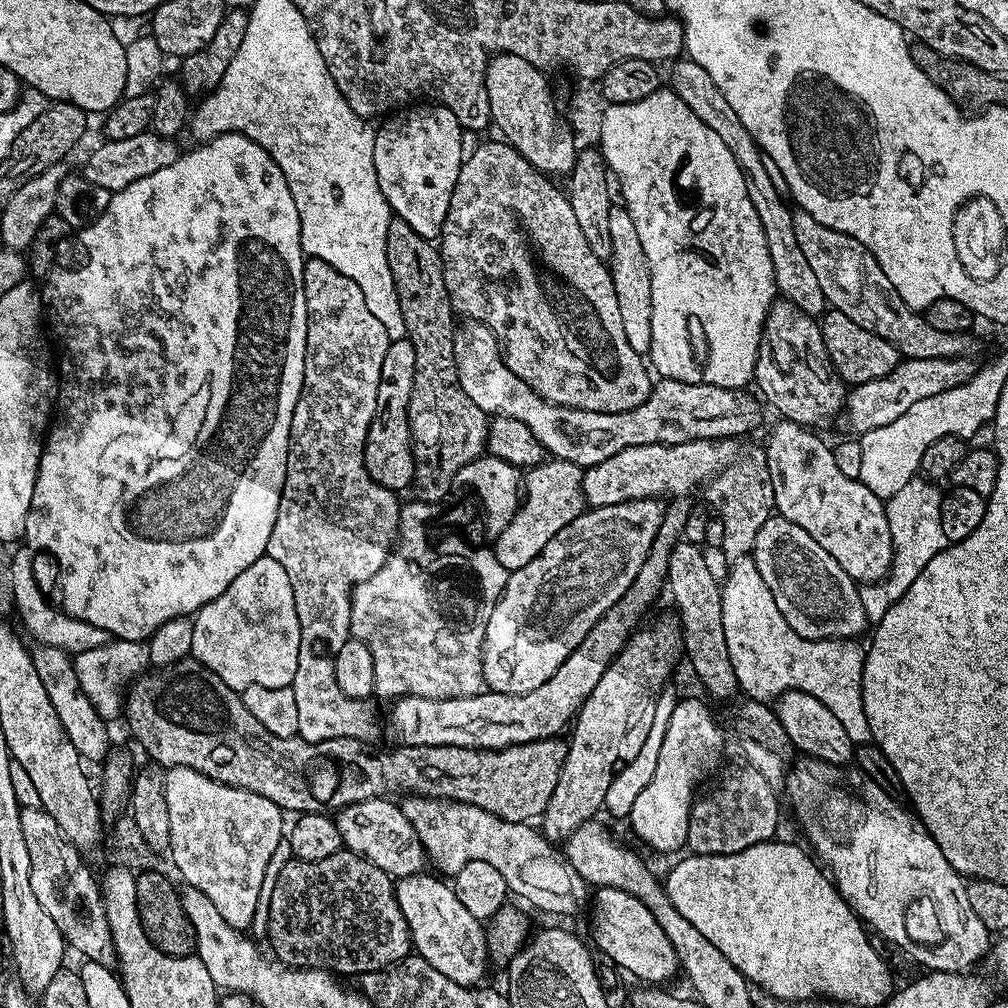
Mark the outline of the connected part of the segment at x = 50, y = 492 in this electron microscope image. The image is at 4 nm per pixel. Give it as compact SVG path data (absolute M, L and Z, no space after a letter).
M227 132L196 147L200 148L192 148L189 152L187 149L180 155L174 162L174 166L166 166L166 170L158 170L155 174L146 174L146 178L138 178L138 182L130 182L130 186L111 193L107 197L108 205L103 205L99 218L93 220L88 227L79 229L80 244L88 255L88 261L81 268L57 267L48 273L42 284L42 308L46 313L46 324L47 327L48 324L52 327L52 332L56 335L56 344L60 347L58 372L62 377L63 387L59 389L54 405L54 423L47 433L44 450L40 454L40 469L34 482L34 498L26 514L26 530L23 539L29 549L37 553L38 551L49 552L60 563L60 588L64 591L63 611L82 622L90 622L90 626L98 626L106 630L109 637L117 640L147 641L148 637L158 630L158 626L179 616L191 617L199 612L202 606L214 602L214 598L218 598L218 594L222 594L222 590L226 590L226 586L230 586L230 582L234 582L234 578L238 578L238 574L242 574L246 566L258 562L258 558L262 558L267 553L270 530L274 530L274 522L278 518L280 495L283 492L284 478L287 474L288 438L293 410L300 398L301 386L304 385L305 340L308 333L308 311L304 294L306 254L302 243L298 206L294 206L294 198L290 194L286 178L278 162L274 162L274 158L270 158L270 154L262 150L258 142L246 138L240 132Z

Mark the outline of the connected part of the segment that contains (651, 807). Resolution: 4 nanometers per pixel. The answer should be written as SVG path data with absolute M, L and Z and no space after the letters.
M677 699L662 738L662 750L658 750L654 778L646 782L627 817L642 843L649 844L656 852L676 852L687 842L696 784L702 783L719 766L723 756L724 732L716 725L711 710L700 700Z

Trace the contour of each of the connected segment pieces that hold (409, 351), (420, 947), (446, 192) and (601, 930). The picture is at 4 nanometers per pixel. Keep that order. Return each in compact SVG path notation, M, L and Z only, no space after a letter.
M407 338L389 343L386 358L382 358L382 374L376 399L376 413L368 430L368 438L364 443L364 465L374 482L397 494L403 493L404 487L413 483L416 474L416 459L412 456L412 435L408 429L408 403L412 393L414 378L414 346Z
M426 875L402 876L395 881L396 901L402 910L402 918L406 918L406 926L412 935L415 955L430 962L430 966L434 966L434 970L446 974L446 978L450 978L450 982L458 982L467 988L479 985L483 981L480 979L487 974L488 968L490 969L485 925L478 918L474 918L474 914L470 914L470 910L466 910L466 906L462 906L462 902L458 902L455 887L447 879L439 878L440 880L438 880L434 876Z
M420 102L397 110L384 122L381 128L375 129L374 138L374 170L378 174L378 186L392 208L393 217L404 220L406 226L410 226L410 230L422 238L435 241L446 222L446 214L450 210L450 194L454 194L454 182L458 182L460 165L464 162L466 133L451 110L431 102Z
M596 888L590 896L590 912L592 908L592 936L596 939L595 947L609 955L617 969L628 971L637 976L637 981L647 982L652 986L660 986L678 972L674 946L670 946L670 938L666 938L666 930L658 926L654 914L641 900L634 898L634 894L626 894L626 890L617 888Z

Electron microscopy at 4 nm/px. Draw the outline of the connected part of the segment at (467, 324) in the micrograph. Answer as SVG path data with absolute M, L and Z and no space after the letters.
M465 319L456 329L454 338L454 358L462 390L466 390L466 398L474 402L474 406L487 412L489 417L505 416L522 422L538 438L538 442L549 457L566 462L574 462L579 468L589 468L598 462L606 462L618 454L618 450L626 450L626 446L646 446L647 444L681 444L695 440L726 440L729 438L744 438L748 431L760 420L760 408L756 405L755 395L734 388L710 386L709 384L683 384L677 380L660 378L652 385L652 393L634 410L625 412L587 412L577 408L567 408L561 404L551 404L544 400L522 378L518 378L504 365L500 354L500 344L496 336L485 324L477 320Z

